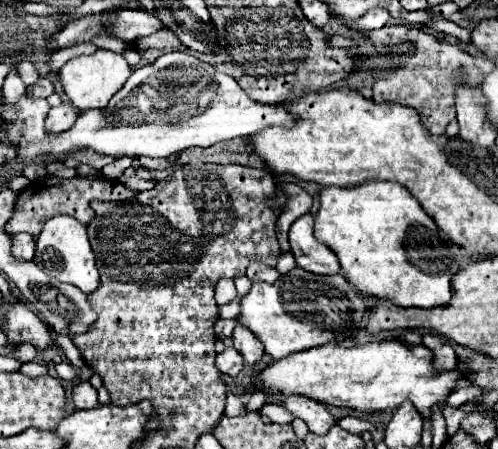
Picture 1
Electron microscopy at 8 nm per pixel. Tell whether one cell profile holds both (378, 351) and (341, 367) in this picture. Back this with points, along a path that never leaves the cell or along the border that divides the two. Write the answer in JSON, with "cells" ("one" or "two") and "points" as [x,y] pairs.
{"cells":"one","points":[[360,370]]}

